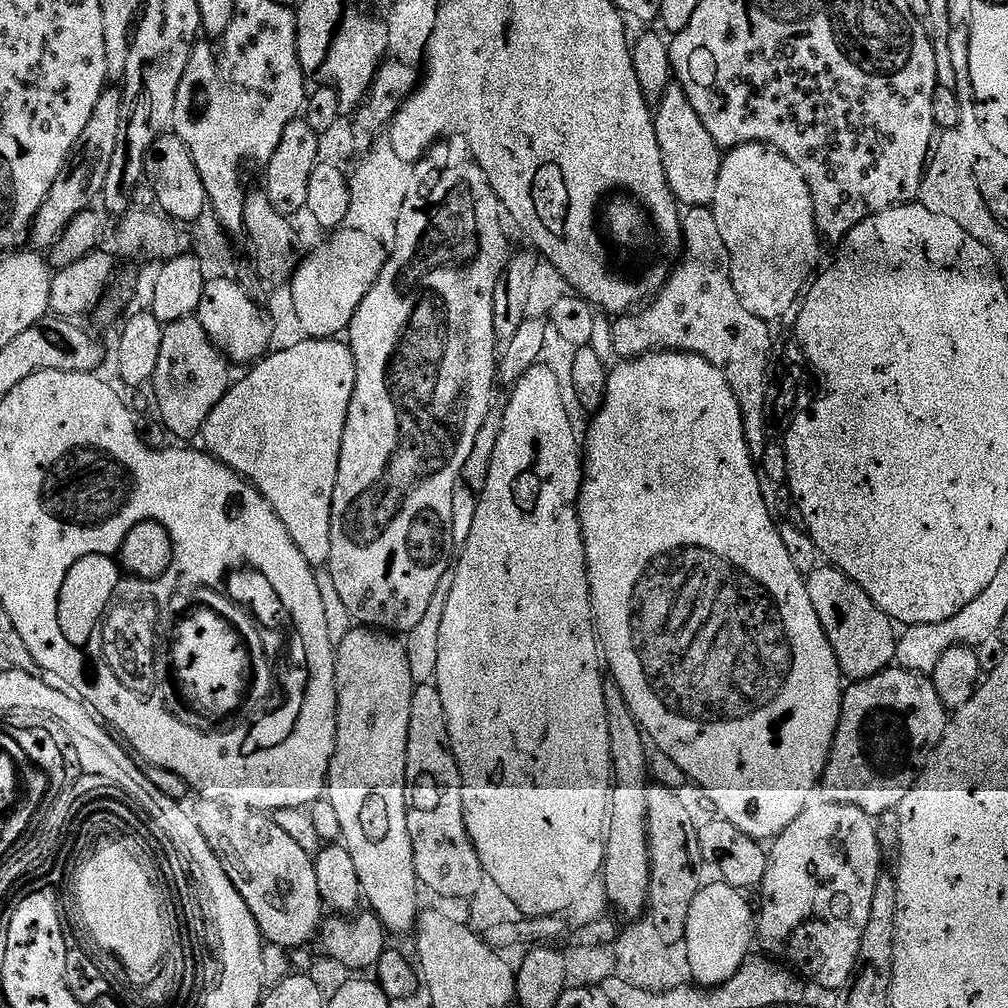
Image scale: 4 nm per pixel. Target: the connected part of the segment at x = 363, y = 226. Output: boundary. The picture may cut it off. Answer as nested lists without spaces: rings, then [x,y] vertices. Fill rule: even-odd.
[[[377,135],[372,142],[372,149],[365,154],[364,161],[356,168],[356,173],[351,173],[352,205],[343,227],[350,232],[370,234],[370,238],[374,238],[379,244],[391,246],[396,243],[398,214],[402,214],[406,190],[410,190],[412,168],[405,160],[398,158],[388,135]]]

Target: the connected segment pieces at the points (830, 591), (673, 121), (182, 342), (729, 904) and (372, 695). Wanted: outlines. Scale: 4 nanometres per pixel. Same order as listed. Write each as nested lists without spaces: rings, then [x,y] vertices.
[[[835,566],[815,568],[806,579],[810,602],[814,602],[818,622],[822,622],[822,630],[826,630],[826,638],[838,658],[841,673],[849,681],[855,682],[876,676],[895,661],[898,632],[895,632],[897,629],[894,627],[894,622],[871,600],[866,594],[866,590],[862,590],[862,586],[855,584],[845,572],[841,572]]]
[[[672,82],[662,94],[654,108],[658,150],[662,150],[662,166],[666,166],[667,191],[676,195],[677,201],[688,208],[702,208],[711,205],[714,190],[718,190],[718,174],[722,149],[710,138],[702,118],[694,114],[690,98]]]
[[[168,326],[162,334],[162,348],[159,351],[158,366],[150,381],[151,391],[163,404],[164,418],[172,429],[181,436],[199,431],[203,433],[210,410],[222,402],[228,393],[230,361],[199,326]]]
[[[725,882],[705,883],[690,906],[690,922],[686,922],[682,948],[689,958],[691,979],[703,989],[717,988],[734,978],[753,951],[754,908],[744,896],[747,895],[741,889]]]
[[[353,626],[346,638],[338,641],[335,649],[336,749],[328,771],[326,798],[338,814],[342,825],[342,843],[350,858],[354,858],[367,907],[384,924],[385,933],[404,936],[415,929],[422,911],[421,889],[414,870],[414,846],[410,842],[408,829],[406,742],[410,734],[410,702],[416,689],[410,658],[403,639],[367,626]]]

